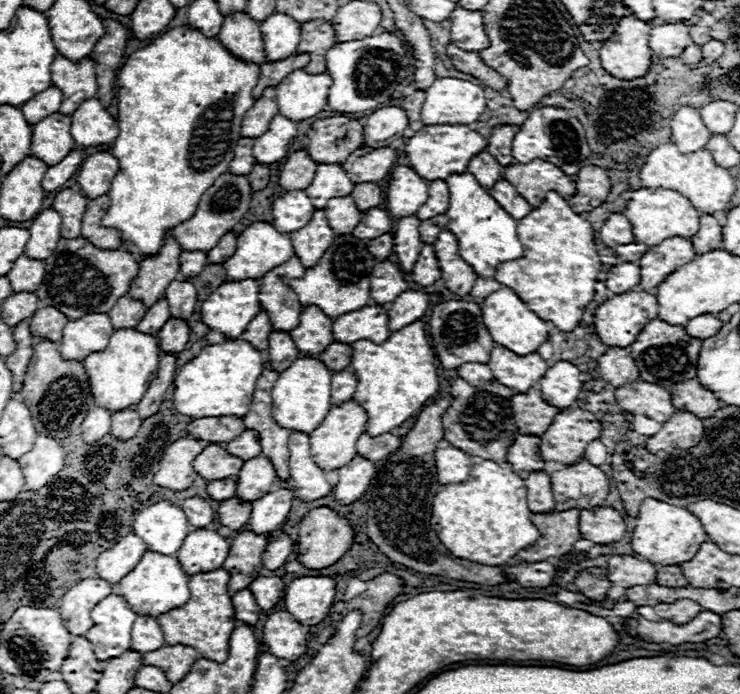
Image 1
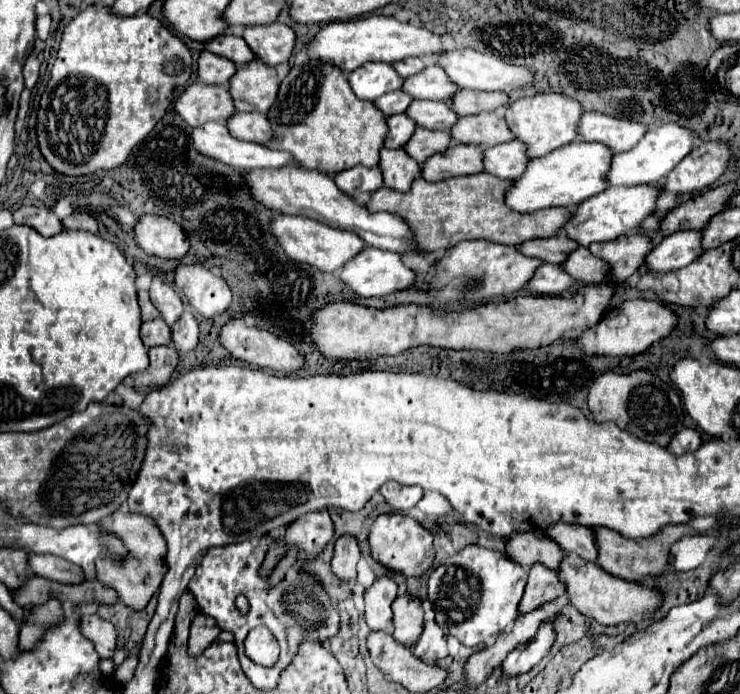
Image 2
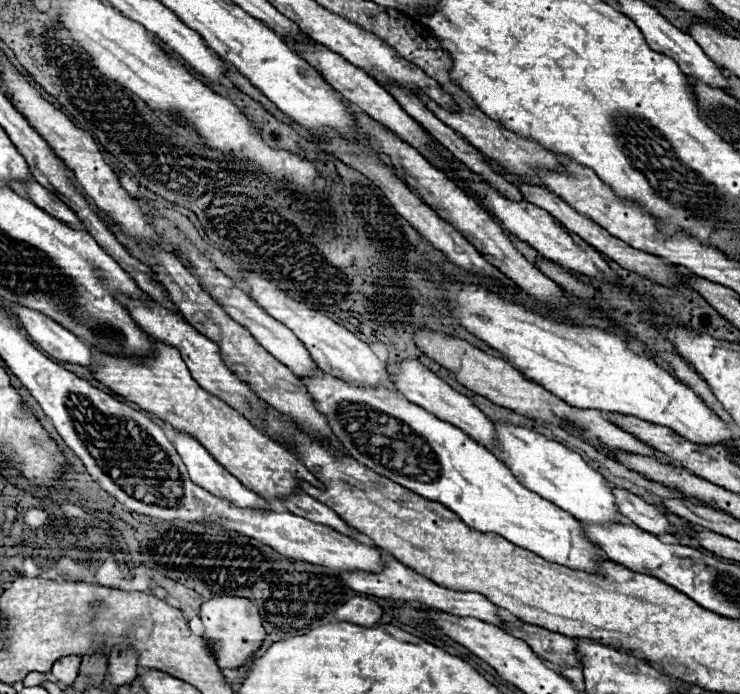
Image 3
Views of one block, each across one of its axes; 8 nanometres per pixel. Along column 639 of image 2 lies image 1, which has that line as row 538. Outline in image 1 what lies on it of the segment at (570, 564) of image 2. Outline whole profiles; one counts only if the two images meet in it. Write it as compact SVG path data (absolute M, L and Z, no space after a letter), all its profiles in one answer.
M596 506L590 510L580 510L578 524L580 524L582 538L602 546L618 542L626 534L626 522L622 514L614 508Z

